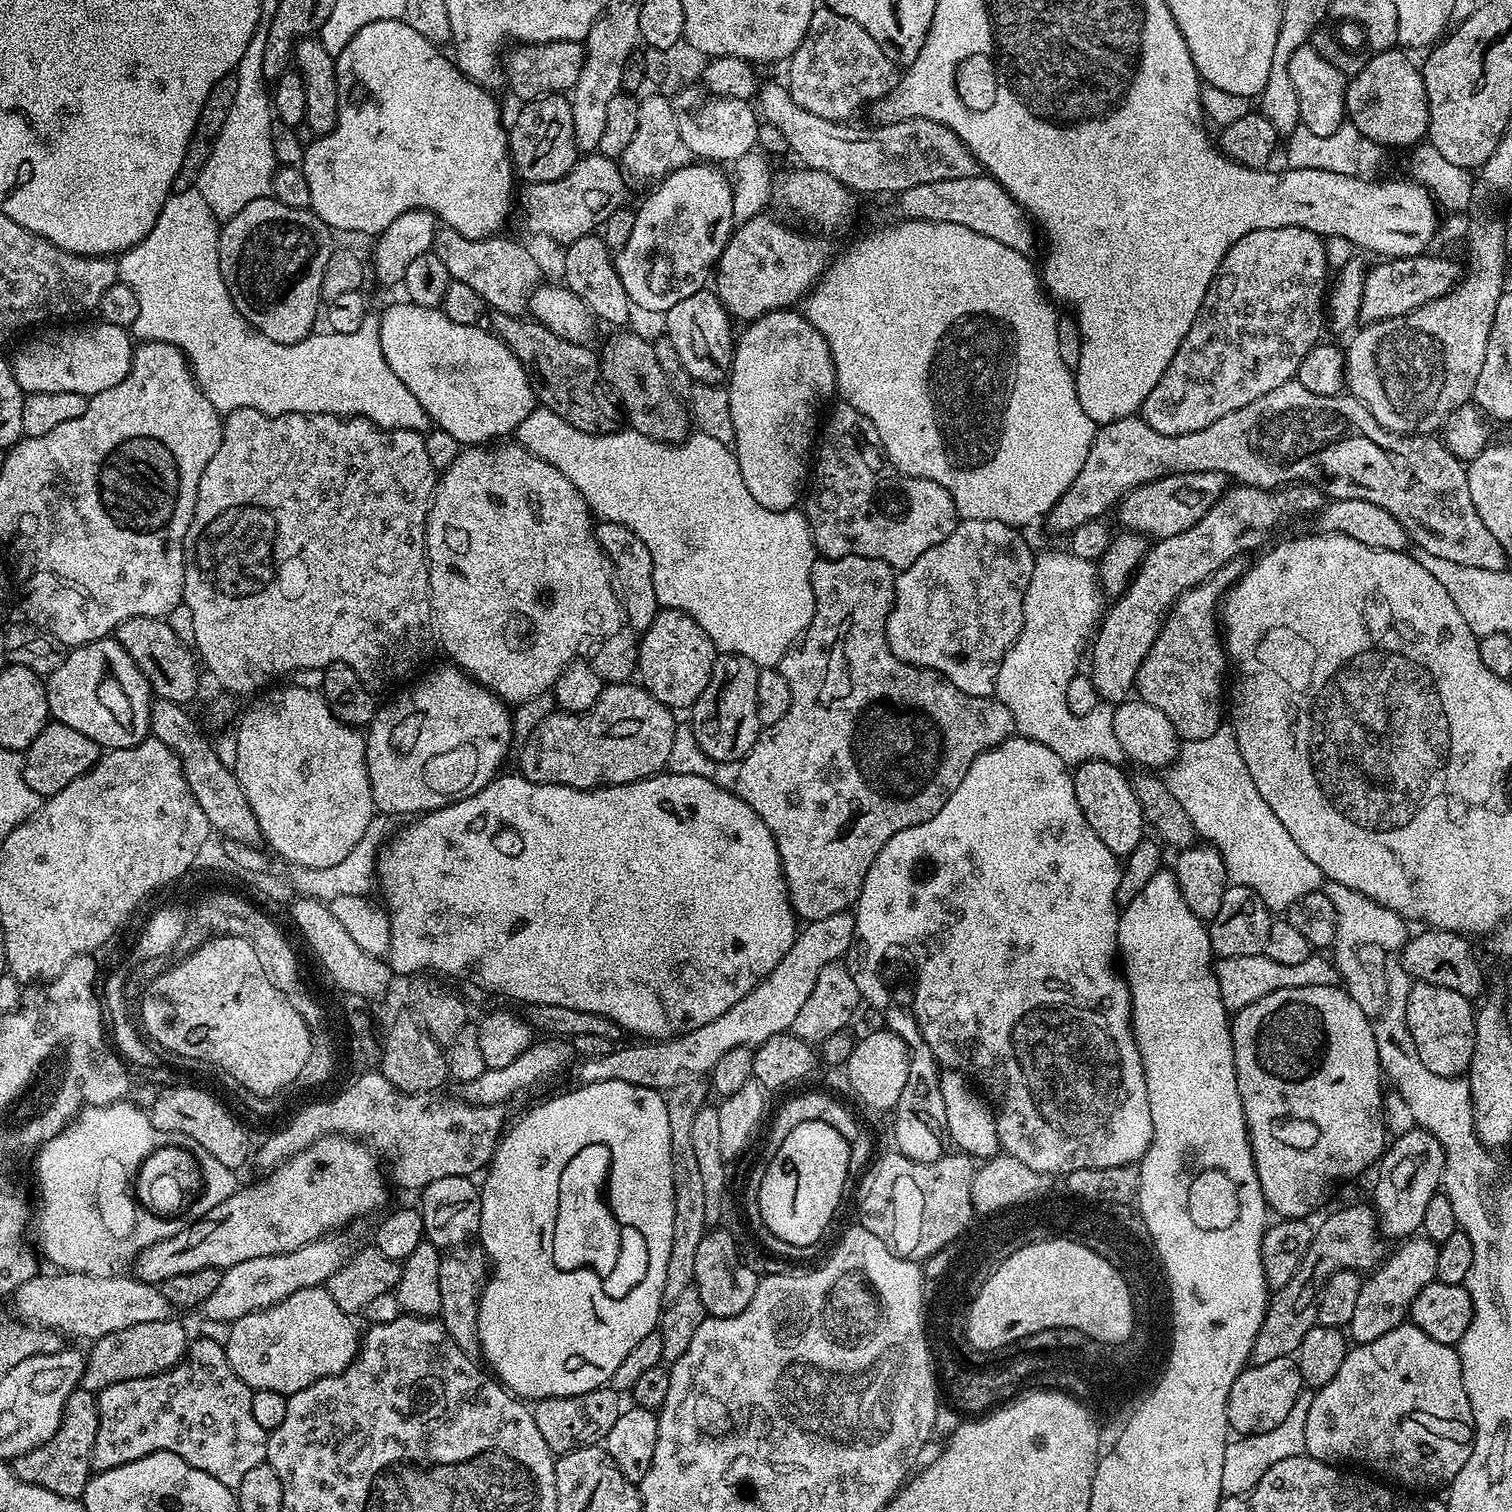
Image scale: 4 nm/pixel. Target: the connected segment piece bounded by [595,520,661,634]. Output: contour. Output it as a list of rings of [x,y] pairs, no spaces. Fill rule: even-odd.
[[[606,520],[597,523],[595,529],[596,541],[600,543],[604,553],[608,555],[608,563],[612,565],[614,594],[622,606],[624,617],[633,633],[643,634],[661,609],[658,594],[654,594],[654,570],[650,562],[650,550],[646,550],[646,542],[642,542],[638,534],[621,524]]]

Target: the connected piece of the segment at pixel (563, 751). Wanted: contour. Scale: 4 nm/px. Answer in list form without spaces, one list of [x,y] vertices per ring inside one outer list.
[[[609,683],[590,710],[557,710],[538,722],[538,730],[523,741],[519,775],[530,782],[571,788],[602,788],[647,780],[667,769],[678,723],[672,716],[673,709],[658,702],[639,683]]]

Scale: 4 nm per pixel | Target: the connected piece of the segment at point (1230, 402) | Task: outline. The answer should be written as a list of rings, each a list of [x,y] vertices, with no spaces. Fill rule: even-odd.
[[[1263,228],[1254,230],[1238,242],[1230,246],[1230,250],[1222,258],[1220,269],[1216,271],[1216,276],[1212,280],[1212,285],[1206,290],[1206,298],[1202,298],[1202,306],[1194,318],[1194,326],[1186,330],[1186,338],[1182,338],[1182,346],[1174,354],[1170,366],[1166,366],[1166,374],[1158,378],[1158,386],[1146,394],[1144,404],[1140,407],[1139,415],[1150,426],[1150,430],[1158,430],[1158,434],[1167,436],[1177,436],[1178,434],[1194,434],[1194,430],[1202,430],[1210,426],[1210,422],[1218,422],[1222,418],[1220,412],[1230,414],[1230,410],[1238,410],[1236,407],[1236,364],[1300,364],[1302,358],[1321,339],[1320,319],[1326,316],[1326,289],[1330,284],[1330,274],[1328,276],[1328,252],[1324,249],[1325,241],[1316,233],[1305,228]]]

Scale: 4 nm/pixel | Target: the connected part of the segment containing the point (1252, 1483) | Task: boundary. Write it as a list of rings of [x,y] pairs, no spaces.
[[[1304,1386],[1294,1402],[1286,1420],[1265,1433],[1241,1435],[1229,1439],[1226,1454],[1222,1458],[1222,1493],[1224,1496],[1244,1496],[1258,1486],[1262,1474],[1274,1466],[1274,1462],[1282,1462],[1282,1458],[1294,1458],[1304,1452],[1306,1442],[1306,1414],[1310,1410],[1310,1402],[1316,1397],[1313,1389]]]

